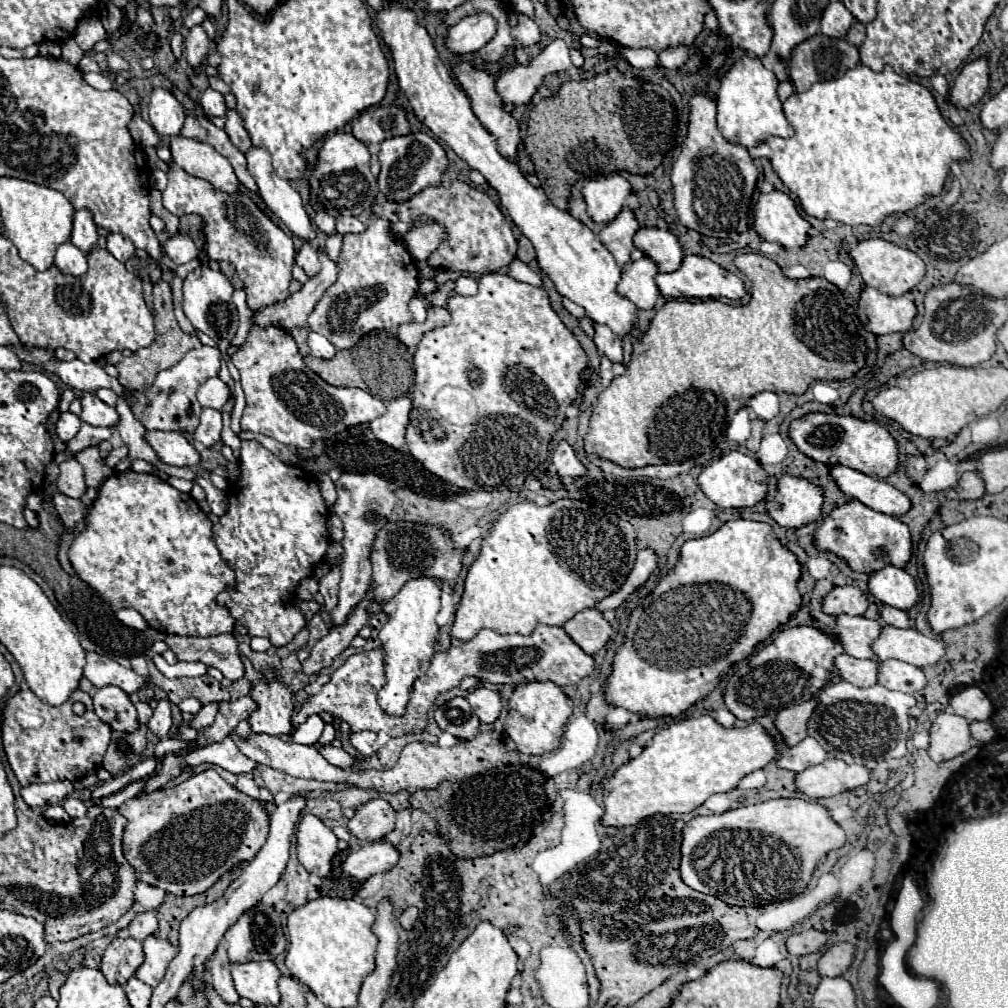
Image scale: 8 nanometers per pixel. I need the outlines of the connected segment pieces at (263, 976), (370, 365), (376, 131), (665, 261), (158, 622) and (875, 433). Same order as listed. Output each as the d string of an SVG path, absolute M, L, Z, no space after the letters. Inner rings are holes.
M244 962L244 964L230 964L230 972L234 978L236 992L242 998L250 998L254 1004L270 1002L278 1006L280 992L278 992L278 978L280 972L274 962Z
M374 330L362 336L362 340L358 340L354 348L338 350L332 360L318 360L314 356L306 356L304 364L332 386L360 388L370 392L372 396L378 396L384 402L390 402L398 396L410 394L414 384L412 360L414 360L414 354L404 344L400 344L398 338L392 338L385 331Z
M398 106L368 108L352 124L354 138L362 140L362 144L366 144L366 146L380 144L388 138L402 136L408 132L410 132L410 126L408 126L406 114Z
M640 228L634 234L634 246L656 262L660 272L674 272L682 262L682 248L674 234L660 228Z
M128 470L106 478L98 488L98 496L90 508L84 530L68 548L68 558L78 576L88 582L114 610L136 610L144 616L150 628L158 632L180 636L218 636L232 632L236 626L236 620L230 616L230 608L218 604L218 594L232 588L236 584L236 576L216 548L210 518L200 510L190 494L178 492L154 474Z
M806 414L790 424L788 436L808 458L822 462L826 466L842 464L864 472L868 476L876 474L878 478L888 476L898 466L898 444L896 440L876 422L858 420L854 416L836 416L836 414Z

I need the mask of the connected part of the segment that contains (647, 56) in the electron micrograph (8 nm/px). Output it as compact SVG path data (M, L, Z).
M624 48L622 54L634 68L656 68L658 66L658 54L648 48L640 48L640 50Z

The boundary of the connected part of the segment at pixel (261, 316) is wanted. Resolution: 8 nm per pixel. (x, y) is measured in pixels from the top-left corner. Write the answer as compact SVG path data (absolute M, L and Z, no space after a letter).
M322 248L318 250L318 256L322 262L322 270L318 272L318 276L310 278L310 282L306 282L302 286L302 290L292 294L284 304L262 308L258 314L254 314L254 324L258 324L260 328L276 326L276 328L284 328L284 330L308 328L306 320L308 320L310 312L314 310L316 302L322 298L326 288L332 286L338 276L336 264L322 252Z

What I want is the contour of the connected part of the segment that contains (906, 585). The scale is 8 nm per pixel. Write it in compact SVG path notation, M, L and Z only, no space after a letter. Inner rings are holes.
M886 566L870 574L868 592L882 604L888 604L900 610L912 608L918 600L914 578L896 566Z

